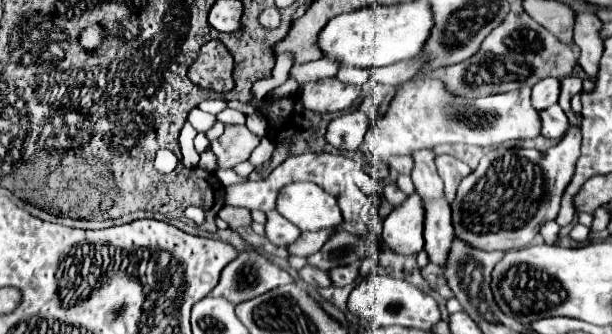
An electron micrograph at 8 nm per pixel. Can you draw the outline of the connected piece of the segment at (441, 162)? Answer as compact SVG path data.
M437 155L435 165L437 165L439 177L443 180L443 195L445 195L447 203L451 203L455 199L457 185L461 183L463 177L467 177L471 173L471 169L453 155Z

